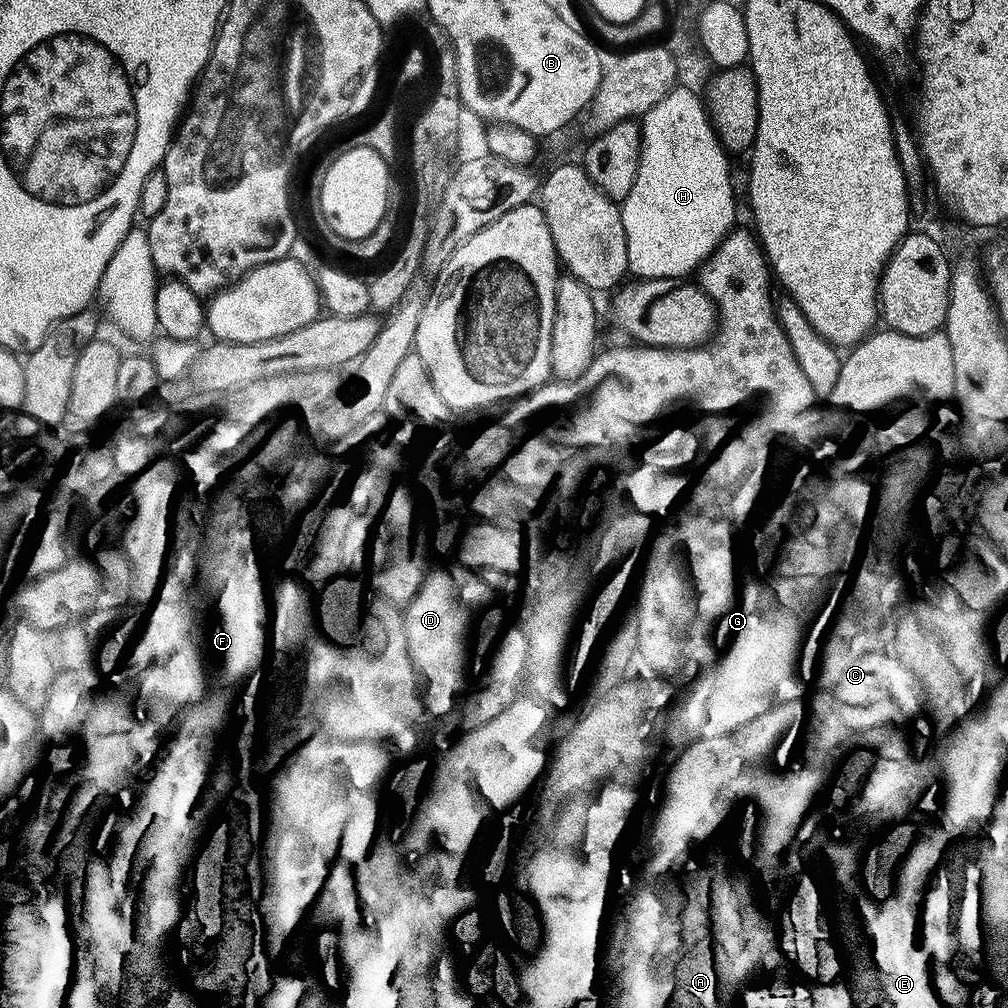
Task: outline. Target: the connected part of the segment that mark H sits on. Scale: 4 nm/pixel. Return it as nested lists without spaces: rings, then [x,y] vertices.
[[[681,86],[671,88],[662,98],[662,102],[654,102],[650,111],[645,112],[640,124],[642,130],[642,146],[640,147],[640,165],[638,174],[634,178],[634,186],[630,194],[622,202],[620,213],[622,214],[622,226],[626,230],[626,250],[628,251],[628,270],[633,277],[646,280],[675,280],[677,278],[687,277],[695,273],[700,265],[707,260],[729,232],[733,231],[736,220],[736,196],[732,193],[732,176],[728,173],[729,153],[726,151],[720,139],[716,136],[716,130],[712,127],[712,122],[708,114],[705,101],[701,93],[694,90],[688,90]]]

